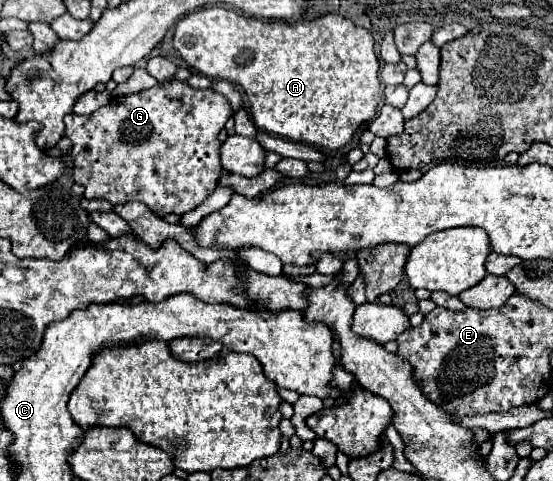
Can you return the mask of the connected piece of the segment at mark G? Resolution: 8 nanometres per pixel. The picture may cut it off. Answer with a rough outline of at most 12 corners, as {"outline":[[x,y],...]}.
{"outline":[[157,83],[65,117],[87,199],[183,215],[229,101]]}

